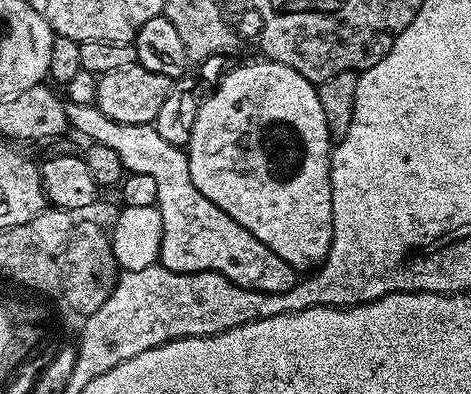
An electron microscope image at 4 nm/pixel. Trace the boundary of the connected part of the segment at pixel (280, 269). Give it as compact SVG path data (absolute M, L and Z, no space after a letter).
M97 104L66 105L66 119L71 130L83 133L87 142L107 145L120 155L126 173L152 175L156 179L156 199L160 219L164 219L164 235L160 243L158 261L168 271L177 273L203 273L212 271L224 275L241 289L252 289L255 293L287 293L299 284L299 270L294 269L276 251L264 247L252 231L240 227L236 219L229 217L212 199L200 195L188 167L185 148L168 143L160 136L153 124L121 125L116 119L108 119L98 110Z

